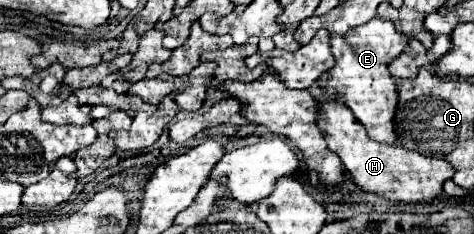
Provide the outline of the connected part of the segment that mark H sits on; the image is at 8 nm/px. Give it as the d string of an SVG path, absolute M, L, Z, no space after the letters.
M317 90L317 100L319 100L317 124L325 134L327 146L341 158L343 166L363 192L371 192L391 202L405 202L405 204L421 204L421 202L429 204L437 196L441 196L443 184L455 174L455 168L449 162L415 150L405 150L401 146L379 144L367 136L365 128L355 120L351 110L347 110L343 104L325 98L321 90Z

